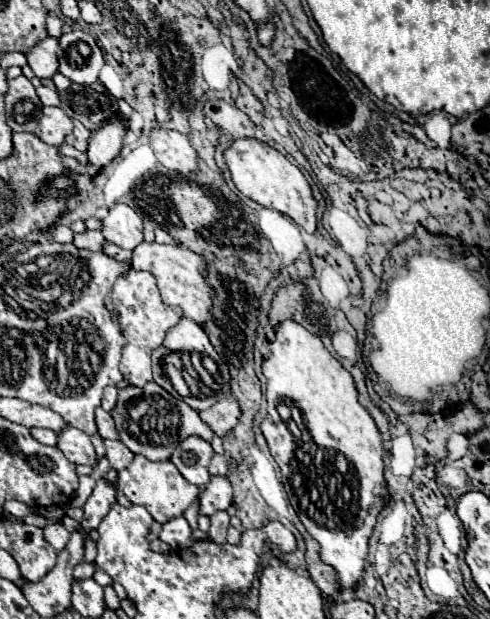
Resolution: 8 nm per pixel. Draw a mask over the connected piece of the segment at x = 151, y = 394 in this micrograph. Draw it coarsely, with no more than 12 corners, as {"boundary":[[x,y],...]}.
{"boundary":[[154,382],[118,392],[118,440],[170,460],[186,436],[214,432]]}

